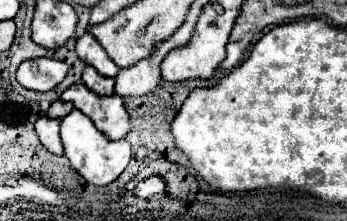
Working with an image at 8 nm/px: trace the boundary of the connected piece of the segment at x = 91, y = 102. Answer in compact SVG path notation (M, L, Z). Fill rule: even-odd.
M83 83L71 85L61 95L63 101L75 103L79 111L83 111L99 131L103 131L109 139L123 139L129 131L129 113L123 105L123 99L117 95L99 97Z

